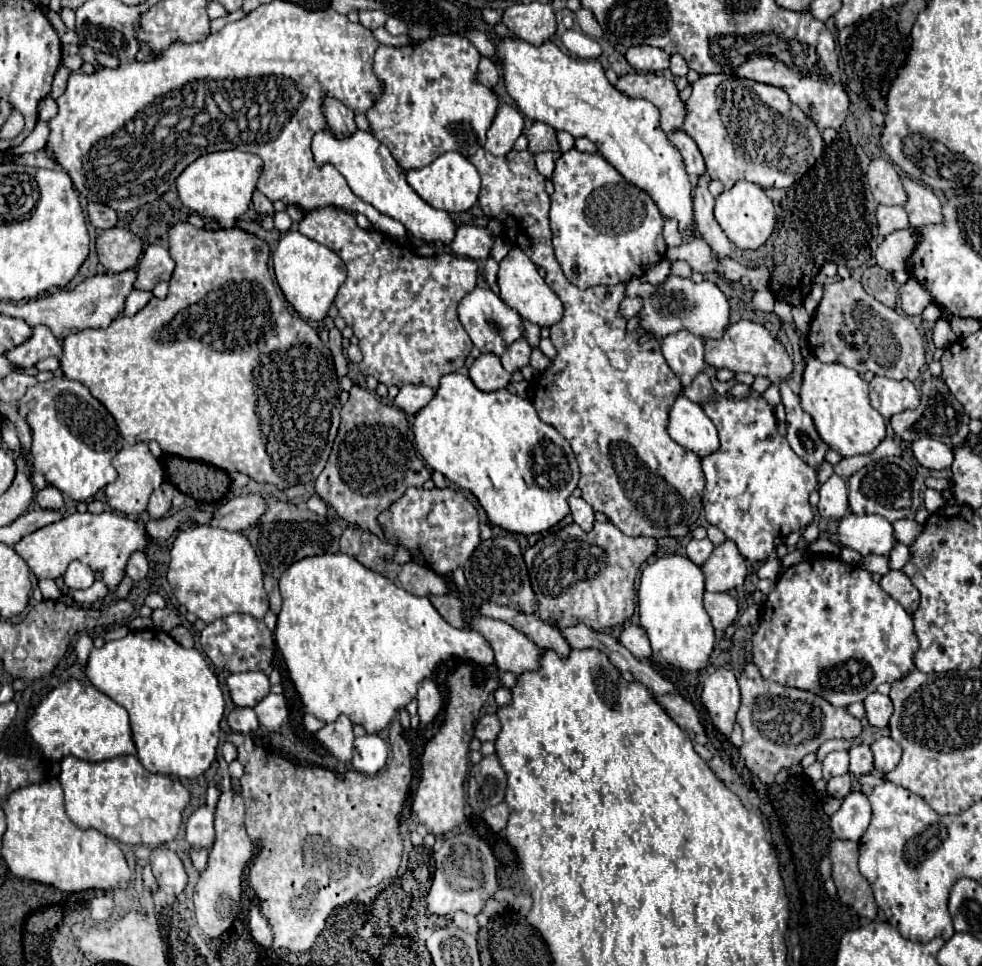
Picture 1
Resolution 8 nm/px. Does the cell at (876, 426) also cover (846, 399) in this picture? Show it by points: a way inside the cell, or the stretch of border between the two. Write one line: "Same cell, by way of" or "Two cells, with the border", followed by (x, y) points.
Same cell, by way of (875, 427)

